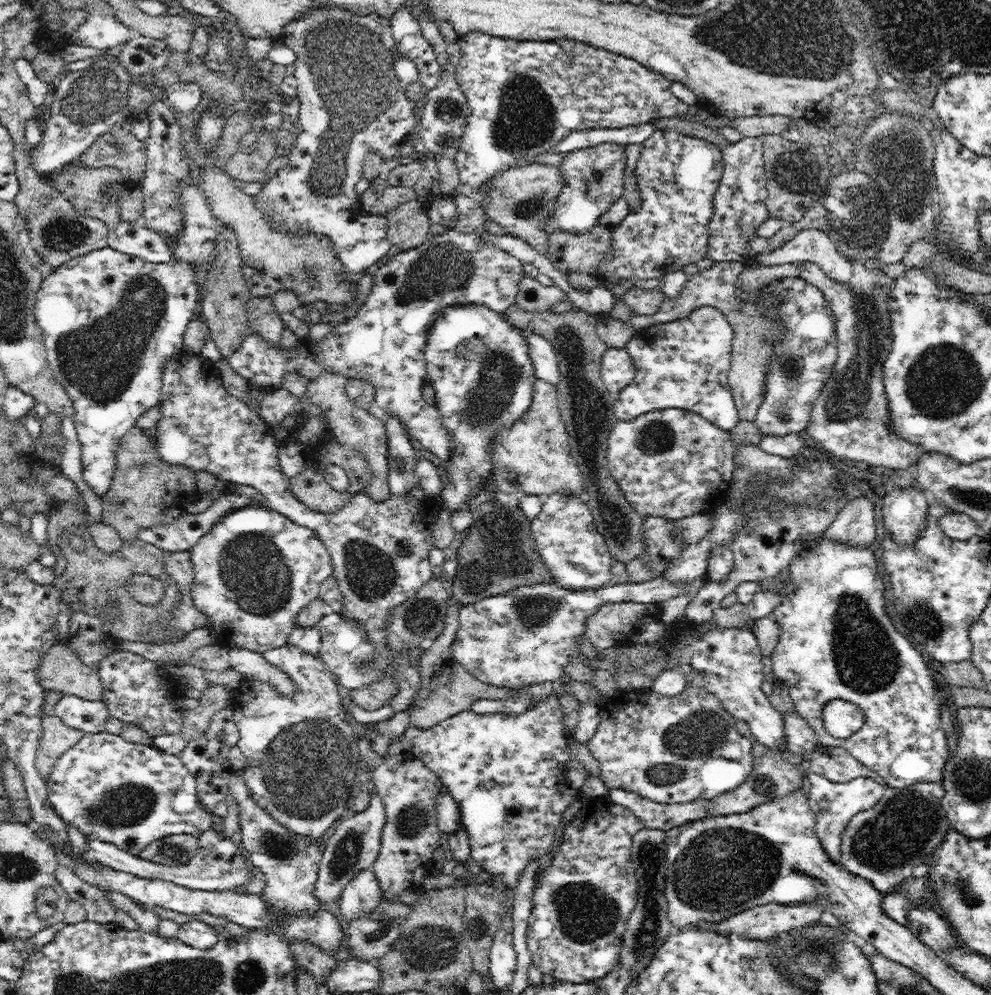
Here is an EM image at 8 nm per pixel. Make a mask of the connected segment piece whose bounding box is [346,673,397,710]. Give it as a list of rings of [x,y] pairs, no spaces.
[[[388,673],[383,679],[370,684],[370,687],[351,690],[346,696],[360,708],[378,710],[381,706],[388,705],[388,700],[396,694],[396,690],[396,679]]]

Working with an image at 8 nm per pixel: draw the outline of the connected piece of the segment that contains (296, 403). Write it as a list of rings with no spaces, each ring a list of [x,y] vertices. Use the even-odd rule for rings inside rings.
[[[280,388],[266,393],[259,402],[258,413],[272,428],[282,423],[291,414],[302,412],[303,404],[299,397],[287,389]]]

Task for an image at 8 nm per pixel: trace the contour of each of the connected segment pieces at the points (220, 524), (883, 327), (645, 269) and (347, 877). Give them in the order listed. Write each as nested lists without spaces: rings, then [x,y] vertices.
[[[262,503],[246,504],[222,516],[189,551],[195,573],[192,602],[210,619],[207,626],[216,648],[238,647],[264,654],[284,646],[298,613],[318,598],[320,584],[333,576],[330,553],[316,533]]]
[[[796,262],[796,264],[800,267],[799,277],[820,289],[836,318],[838,358],[819,397],[813,402],[807,427],[808,436],[818,442],[826,452],[832,452],[834,456],[843,459],[867,462],[871,469],[876,466],[894,470],[912,469],[922,456],[922,447],[898,437],[898,433],[892,431],[888,397],[883,383],[883,366],[892,351],[893,341],[892,320],[888,315],[888,305],[886,305],[886,300],[888,300],[886,293],[890,290],[890,286],[884,285],[882,281],[879,285],[873,284],[867,290],[857,292],[850,282],[842,284],[832,280],[822,268],[813,262]]]
[[[650,130],[642,142],[640,160],[636,162],[636,175],[641,205],[630,210],[630,214],[612,226],[612,250],[598,264],[596,273],[603,284],[609,276],[634,280],[648,280],[667,276],[680,271],[686,264],[694,264],[706,257],[708,248],[709,226],[713,215],[712,199],[718,188],[722,173],[722,151],[714,143],[684,135],[673,130]]]
[[[376,792],[371,793],[370,806],[364,812],[358,812],[349,820],[340,822],[333,836],[328,838],[323,856],[319,862],[316,878],[315,895],[319,902],[328,904],[338,900],[344,887],[365,868],[371,868],[379,856],[382,841],[382,830],[387,822],[382,800]]]

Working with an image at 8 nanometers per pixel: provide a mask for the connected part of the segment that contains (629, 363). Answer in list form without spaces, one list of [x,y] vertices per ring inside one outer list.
[[[608,347],[602,356],[601,377],[606,388],[616,398],[636,375],[636,365],[626,347]]]

